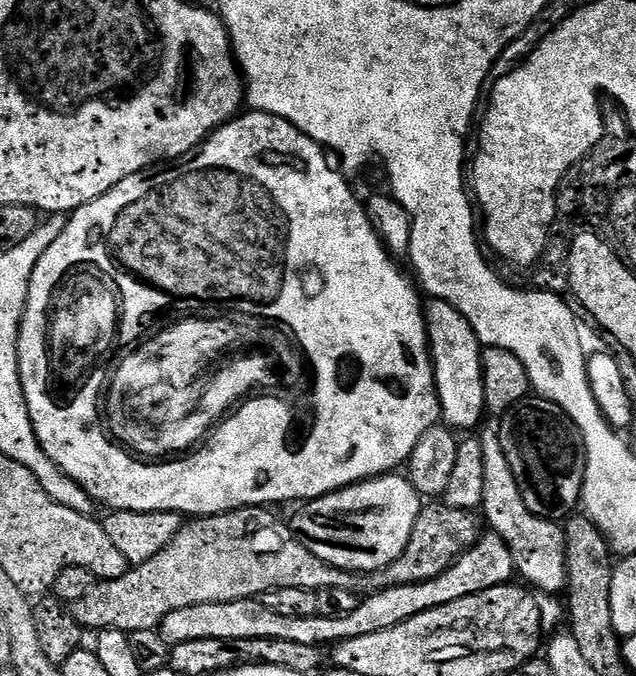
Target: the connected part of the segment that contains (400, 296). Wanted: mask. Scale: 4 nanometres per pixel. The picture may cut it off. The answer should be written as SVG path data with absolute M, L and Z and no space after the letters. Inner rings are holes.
M248 110L237 115L234 119L217 128L199 149L187 157L183 162L172 162L167 166L153 166L145 168L143 172L134 174L118 186L111 188L102 198L90 202L86 206L77 208L67 217L62 234L50 242L50 250L38 258L38 266L34 266L30 286L28 287L28 301L24 307L24 317L20 320L20 337L18 338L18 370L22 390L26 398L26 406L30 414L30 422L34 426L34 434L46 450L46 454L73 480L81 484L97 505L105 504L105 509L113 512L178 512L188 518L202 516L217 516L223 512L232 512L235 508L254 508L257 506L277 506L287 500L307 502L317 500L320 496L328 496L331 492L338 492L352 484L373 479L377 476L392 474L397 471L399 464L407 465L412 458L412 452L421 447L422 441L428 433L433 431L442 420L440 409L440 394L437 391L436 370L430 345L428 342L428 321L425 309L420 308L420 296L416 293L417 285L404 277L391 252L384 246L377 231L373 217L360 205L358 197L352 193L347 184L345 173L332 169L329 153L319 144L312 141L302 130L298 130L286 118L278 118L269 112ZM195 312L212 312L212 316L195 316ZM284 420L288 423L288 440L284 440Z

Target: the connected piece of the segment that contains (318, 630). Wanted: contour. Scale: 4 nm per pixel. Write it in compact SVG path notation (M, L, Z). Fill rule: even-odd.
M481 535L476 547L464 553L452 567L438 578L427 580L421 584L407 584L387 588L382 592L365 595L361 599L358 610L349 616L321 614L314 618L294 618L283 616L269 608L267 603L259 599L239 600L238 602L206 602L202 606L188 606L186 610L176 610L160 623L159 634L169 646L182 642L198 642L202 638L218 638L219 640L249 640L264 638L298 642L298 646L314 646L320 648L324 644L337 646L346 640L353 640L366 634L378 634L382 630L390 630L426 610L434 610L438 606L446 606L450 602L458 602L458 598L466 598L478 594L482 590L490 590L499 584L509 583L516 572L516 563L512 561L512 551L507 542L498 535Z

